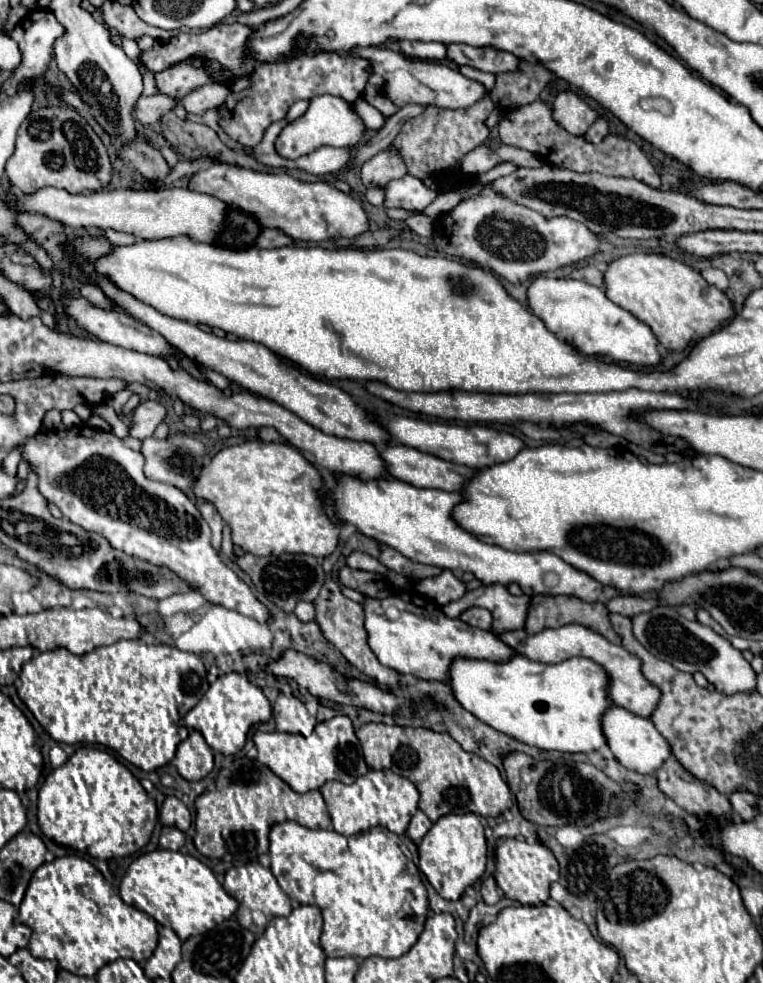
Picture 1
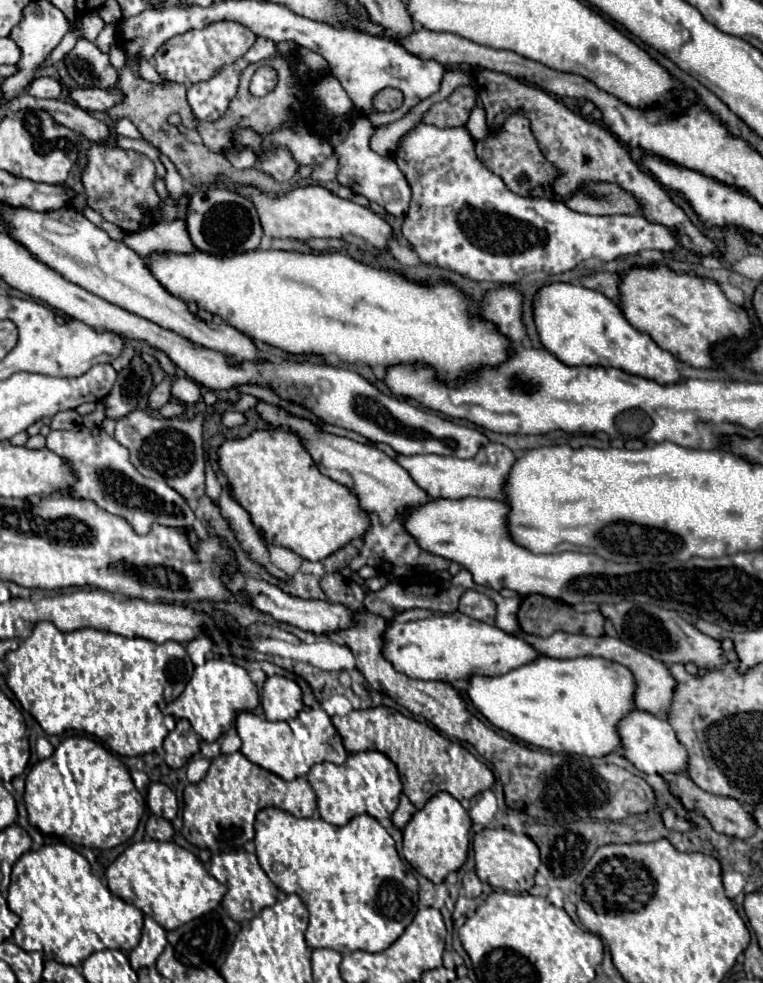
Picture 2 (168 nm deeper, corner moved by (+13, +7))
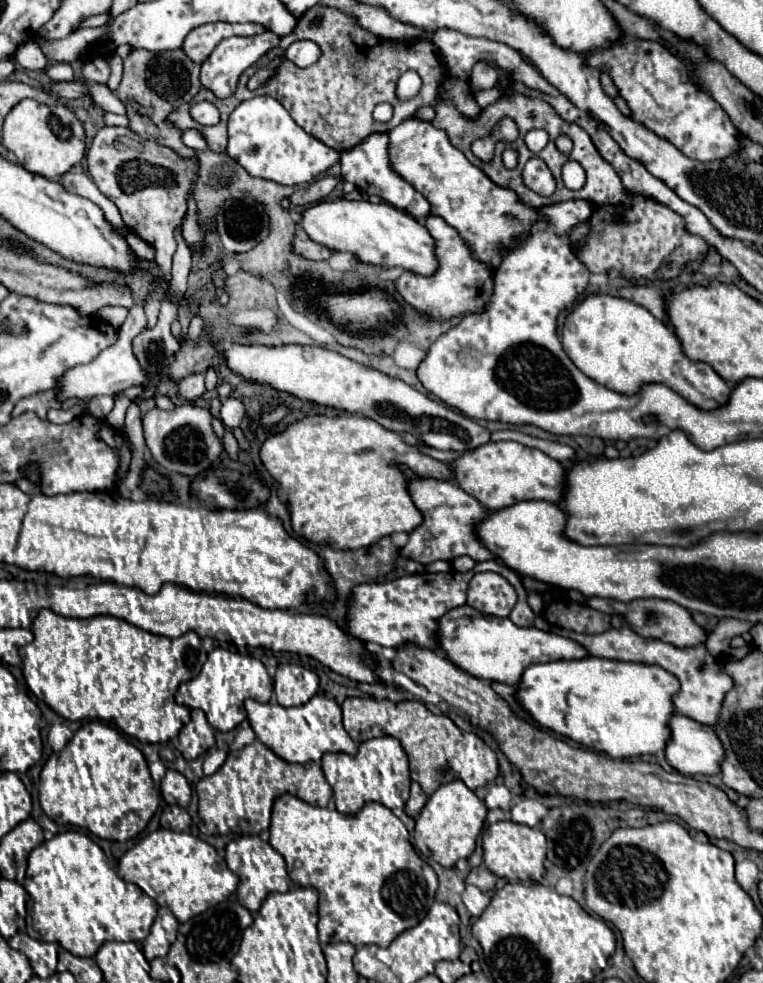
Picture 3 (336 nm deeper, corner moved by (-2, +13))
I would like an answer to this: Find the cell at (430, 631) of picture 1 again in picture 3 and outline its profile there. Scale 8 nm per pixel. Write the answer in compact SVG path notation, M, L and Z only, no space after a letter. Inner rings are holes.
M467 605L449 611L439 621L439 647L447 653L449 661L453 661L463 671L475 677L501 681L513 687L521 681L523 671L533 663L549 663L559 659L583 659L589 655L587 649L573 639L547 633L537 627L517 627L509 619L491 617L491 615L485 617Z

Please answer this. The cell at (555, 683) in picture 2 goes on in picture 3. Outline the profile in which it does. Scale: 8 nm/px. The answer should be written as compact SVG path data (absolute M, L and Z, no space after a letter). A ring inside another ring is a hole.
M585 657L579 661L551 661L531 665L521 679L521 689L517 689L517 699L533 715L533 719L565 735L589 749L607 753L609 757L641 757L663 753L671 739L671 717L675 713L673 697L679 693L679 679L659 665L613 661L601 657Z

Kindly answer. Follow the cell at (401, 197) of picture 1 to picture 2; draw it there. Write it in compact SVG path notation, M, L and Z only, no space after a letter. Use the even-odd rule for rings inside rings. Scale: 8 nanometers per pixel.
M360 115L354 121L354 127L348 133L348 137L338 147L334 147L334 153L340 159L340 169L338 169L338 177L336 179L340 181L340 185L350 187L354 193L364 195L370 201L376 201L390 215L404 215L408 211L408 205L410 205L412 189L408 187L408 181L404 179L404 173L396 167L394 159L382 159L378 153L374 153L368 147L372 131L374 131L372 123L364 115Z

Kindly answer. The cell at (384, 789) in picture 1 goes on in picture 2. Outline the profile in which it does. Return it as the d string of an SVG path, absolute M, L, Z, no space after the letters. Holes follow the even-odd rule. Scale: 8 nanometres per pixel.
M364 751L348 755L344 765L334 763L320 763L314 765L308 775L308 783L312 785L316 799L318 799L318 813L330 825L346 825L356 815L372 815L374 819L392 817L400 803L402 795L402 781L398 775L396 765L380 751Z

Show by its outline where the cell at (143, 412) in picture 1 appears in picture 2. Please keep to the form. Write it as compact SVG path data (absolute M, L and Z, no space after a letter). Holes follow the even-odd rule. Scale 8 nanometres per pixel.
M164 379L160 385L156 385L152 389L152 393L148 395L148 407L158 411L164 403L168 403L172 397L170 397L170 379Z

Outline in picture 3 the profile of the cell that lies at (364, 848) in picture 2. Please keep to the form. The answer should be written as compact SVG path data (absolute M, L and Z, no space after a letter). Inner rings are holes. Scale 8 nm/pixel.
M281 795L275 805L273 805L273 815L271 815L271 837L269 837L269 843L271 847L283 855L283 859L287 861L287 873L291 877L291 881L299 887L313 887L317 889L319 893L319 941L321 945L325 943L335 943L335 941L347 941L351 945L355 943L363 943L363 945L379 945L379 947L387 947L397 935L401 935L405 929L411 929L415 927L429 911L429 907L433 905L435 901L435 891L437 891L437 885L433 883L433 891L431 891L431 883L425 881L423 877L423 861L419 859L419 855L413 851L413 845L409 843L409 833L405 829L405 825L401 823L399 817L393 815L391 809L387 809L385 805L379 805L379 803L367 803L359 813L355 815L343 815L335 809L329 809L329 807L313 807L301 799L297 799L295 795Z

